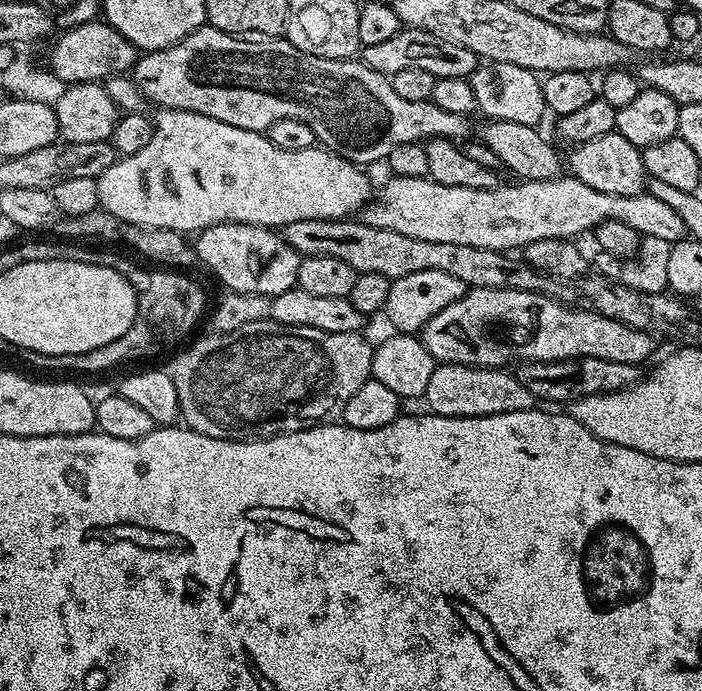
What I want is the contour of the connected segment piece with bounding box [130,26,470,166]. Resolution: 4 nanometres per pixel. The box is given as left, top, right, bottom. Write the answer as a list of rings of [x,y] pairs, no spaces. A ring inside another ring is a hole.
[[[205,26],[194,30],[174,46],[143,53],[130,76],[136,79],[137,90],[146,99],[160,104],[156,106],[161,109],[177,108],[206,114],[206,118],[218,118],[218,122],[226,122],[226,126],[267,133],[268,127],[278,122],[278,118],[298,118],[298,122],[306,122],[310,130],[314,130],[317,141],[323,147],[338,156],[345,156],[357,166],[387,161],[390,150],[394,150],[394,146],[402,146],[402,142],[427,142],[436,136],[460,142],[469,135],[468,116],[441,110],[434,106],[431,99],[409,102],[399,97],[391,79],[378,74],[378,70],[370,70],[363,59],[318,58],[298,50],[286,38],[241,38]]]

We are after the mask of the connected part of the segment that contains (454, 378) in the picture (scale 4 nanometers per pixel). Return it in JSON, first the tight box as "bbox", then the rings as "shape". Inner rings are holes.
{"bbox":[422,363,534,416],"shape":[[[437,363],[434,374],[422,397],[428,403],[427,411],[433,416],[489,416],[506,414],[514,410],[530,410],[534,407],[534,397],[526,386],[511,371],[503,368],[475,368],[461,364]]]}

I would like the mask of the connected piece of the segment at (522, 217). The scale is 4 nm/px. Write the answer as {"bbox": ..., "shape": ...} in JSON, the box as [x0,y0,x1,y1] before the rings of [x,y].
{"bbox":[362,174,686,253],"shape":[[[561,174],[557,180],[525,180],[512,182],[495,188],[471,188],[470,186],[442,186],[430,178],[402,178],[392,176],[380,188],[380,193],[373,195],[362,209],[365,224],[386,230],[398,230],[410,238],[426,238],[426,242],[458,242],[458,246],[486,246],[490,250],[507,253],[509,250],[522,250],[535,240],[572,240],[583,232],[591,233],[602,222],[617,220],[626,226],[634,226],[641,237],[652,240],[665,240],[671,246],[678,240],[685,239],[686,231],[682,218],[678,218],[666,202],[658,202],[650,194],[639,196],[619,196],[602,194],[594,186],[576,179],[571,174]]]}

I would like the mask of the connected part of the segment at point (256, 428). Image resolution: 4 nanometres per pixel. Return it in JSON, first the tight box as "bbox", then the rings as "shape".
{"bbox":[170,319,373,440],"shape":[[[272,319],[246,322],[246,326],[238,326],[233,332],[218,332],[207,334],[201,340],[196,340],[185,352],[180,352],[172,360],[170,371],[174,382],[174,391],[178,394],[180,407],[179,419],[187,427],[198,434],[206,434],[219,440],[264,440],[268,436],[282,436],[285,432],[301,432],[307,428],[316,428],[319,424],[330,424],[339,421],[346,410],[346,402],[360,389],[372,374],[373,341],[364,337],[363,331],[330,334],[326,330],[314,330],[310,326],[286,326]]]}

